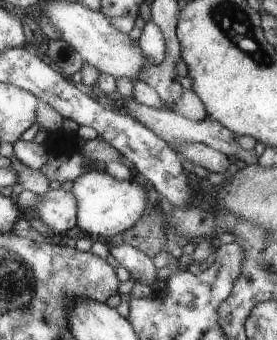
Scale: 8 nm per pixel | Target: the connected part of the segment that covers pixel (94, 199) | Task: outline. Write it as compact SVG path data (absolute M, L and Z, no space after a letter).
M88 170L75 179L70 189L78 201L78 229L86 231L88 237L94 240L106 241L116 233L122 233L135 225L146 213L147 194L144 185L131 176L128 179L117 180L105 171Z

